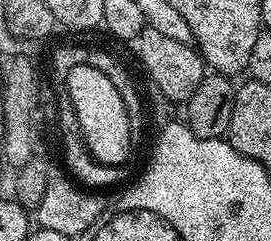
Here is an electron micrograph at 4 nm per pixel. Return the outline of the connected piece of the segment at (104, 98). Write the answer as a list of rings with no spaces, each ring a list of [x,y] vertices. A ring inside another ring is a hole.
[[[80,64],[71,69],[66,80],[66,95],[74,105],[74,113],[78,117],[80,132],[88,152],[100,163],[111,167],[127,164],[128,154],[134,147],[130,137],[130,117],[126,113],[126,101],[122,101],[122,93],[102,69],[94,69],[94,65]]]

